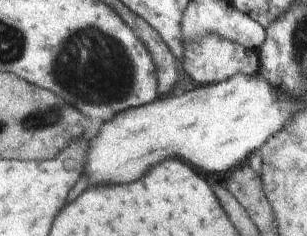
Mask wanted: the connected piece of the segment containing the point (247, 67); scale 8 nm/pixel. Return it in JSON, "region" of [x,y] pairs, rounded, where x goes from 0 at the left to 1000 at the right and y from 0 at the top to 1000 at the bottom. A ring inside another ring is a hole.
{"region":[[[691,140],[674,157],[658,157],[648,174],[603,178],[603,263],[596,267],[593,301],[606,335],[622,339],[651,369],[733,352],[782,309],[798,314],[805,326],[811,318],[824,326],[847,305],[844,220],[847,212],[814,212],[713,144]]]}

